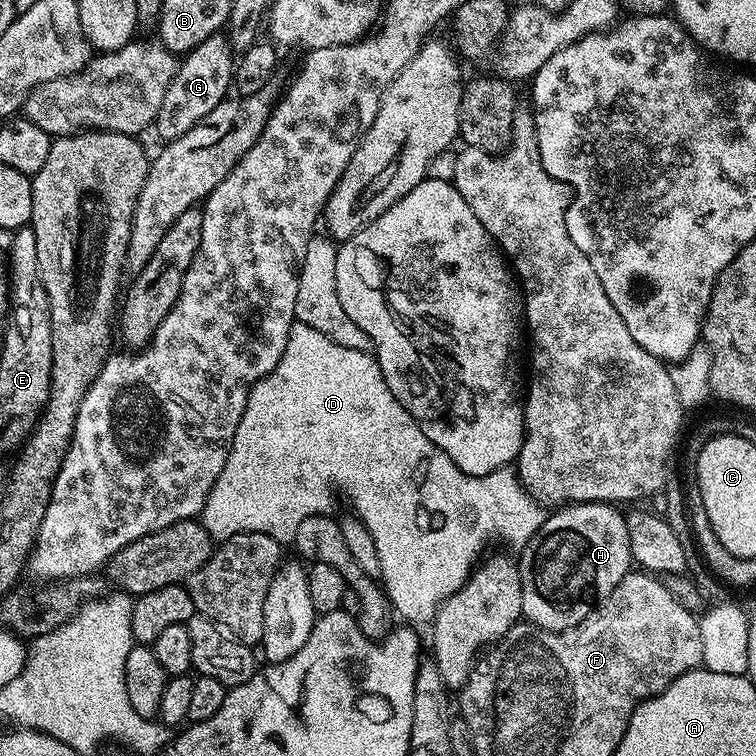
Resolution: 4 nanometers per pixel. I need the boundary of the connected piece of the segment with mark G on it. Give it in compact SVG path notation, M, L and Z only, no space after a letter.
M217 34L206 38L206 42L194 46L194 50L183 53L182 59L176 65L176 73L170 86L166 86L166 98L162 98L162 106L156 115L154 132L161 136L161 141L181 138L182 134L193 130L198 122L202 122L225 100L233 87L233 71L234 53L228 45L227 35Z

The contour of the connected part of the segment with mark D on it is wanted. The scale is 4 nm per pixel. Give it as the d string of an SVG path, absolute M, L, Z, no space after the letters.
M296 322L293 323L290 334L286 338L286 350L282 350L282 358L278 358L278 364L274 366L274 370L270 370L270 374L266 374L248 391L246 410L242 410L238 430L234 434L231 446L228 447L226 466L222 474L218 474L198 519L200 525L211 534L213 541L216 542L222 542L239 532L270 534L270 538L275 540L292 542L296 539L298 526L305 518L322 516L333 511L331 508L336 500L336 488L348 499L348 504L352 507L349 509L364 523L366 530L370 530L370 538L374 538L374 546L378 546L378 562L382 562L382 587L392 603L393 613L399 619L400 616L404 619L401 621L412 626L431 625L436 619L436 611L440 609L442 602L446 602L450 594L454 594L468 581L468 577L472 575L481 559L480 551L491 540L505 540L506 543L513 544L516 550L523 549L528 539L542 526L546 515L545 505L530 495L521 484L519 475L511 467L499 468L490 474L481 476L471 476L458 470L456 463L441 448L434 446L434 442L430 442L426 434L422 434L414 417L394 398L373 353L347 349L346 346L332 342L326 334L320 334L318 330Z

